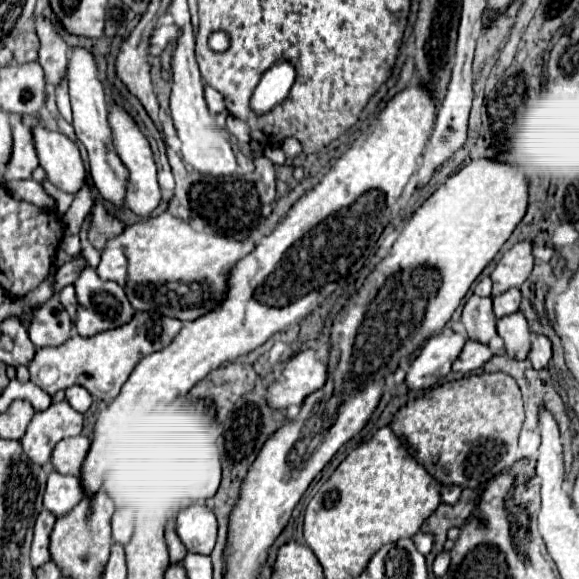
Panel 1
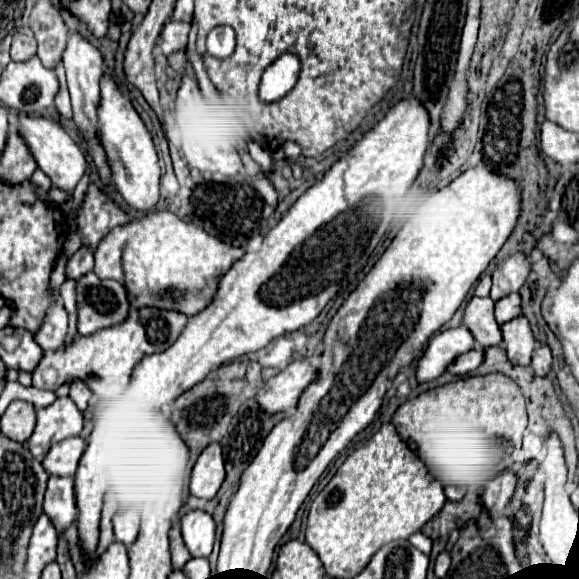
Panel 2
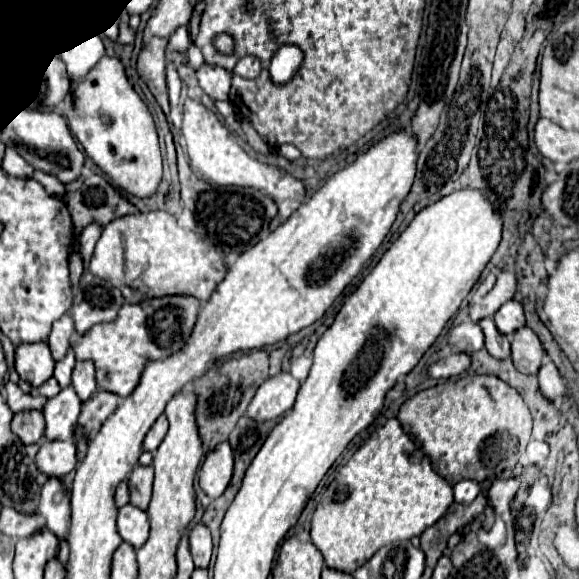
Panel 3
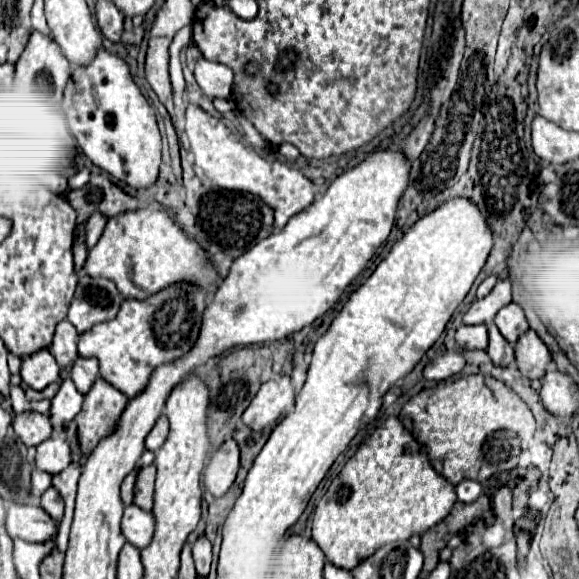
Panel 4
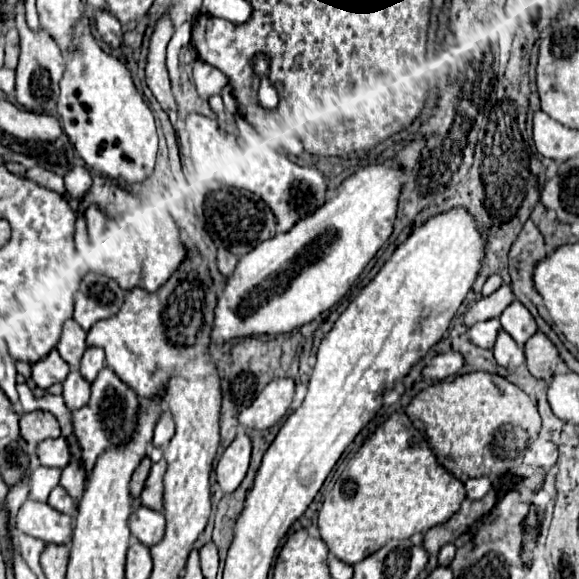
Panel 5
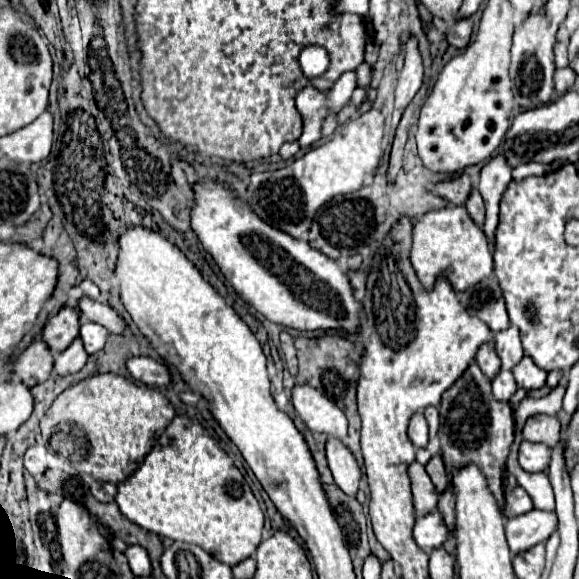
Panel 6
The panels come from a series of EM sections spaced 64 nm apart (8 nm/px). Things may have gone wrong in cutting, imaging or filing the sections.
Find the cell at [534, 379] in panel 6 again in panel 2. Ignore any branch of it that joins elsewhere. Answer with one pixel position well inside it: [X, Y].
[25, 359]

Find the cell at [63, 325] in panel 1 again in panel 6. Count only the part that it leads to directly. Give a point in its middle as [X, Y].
[507, 345]

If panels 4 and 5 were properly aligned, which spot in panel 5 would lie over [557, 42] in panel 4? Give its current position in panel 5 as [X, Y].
[562, 39]

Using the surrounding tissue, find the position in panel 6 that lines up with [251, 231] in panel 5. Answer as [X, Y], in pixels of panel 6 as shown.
[332, 234]

